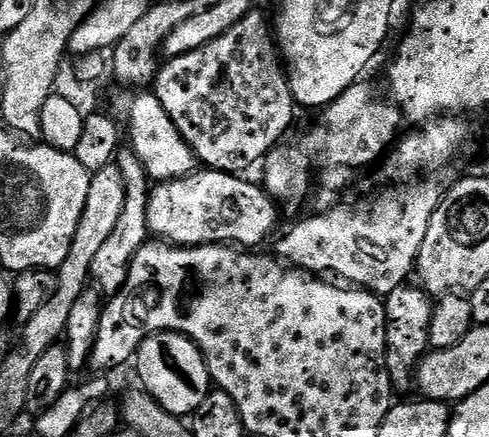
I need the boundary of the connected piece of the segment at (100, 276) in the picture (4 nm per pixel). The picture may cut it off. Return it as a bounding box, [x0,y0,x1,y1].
[90,147,152,298]

